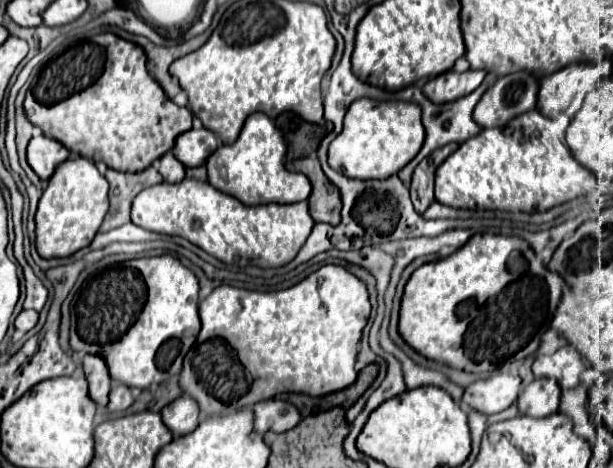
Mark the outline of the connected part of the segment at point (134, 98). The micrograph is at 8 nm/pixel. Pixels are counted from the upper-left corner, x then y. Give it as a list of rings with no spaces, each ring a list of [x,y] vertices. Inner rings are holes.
[[[99,33],[85,41],[67,47],[61,55],[45,63],[37,83],[25,97],[27,119],[41,127],[45,135],[63,143],[69,151],[77,151],[91,161],[103,161],[117,171],[143,171],[155,159],[165,155],[175,139],[191,129],[193,113],[187,107],[175,105],[163,87],[145,69],[145,51],[113,33]]]

